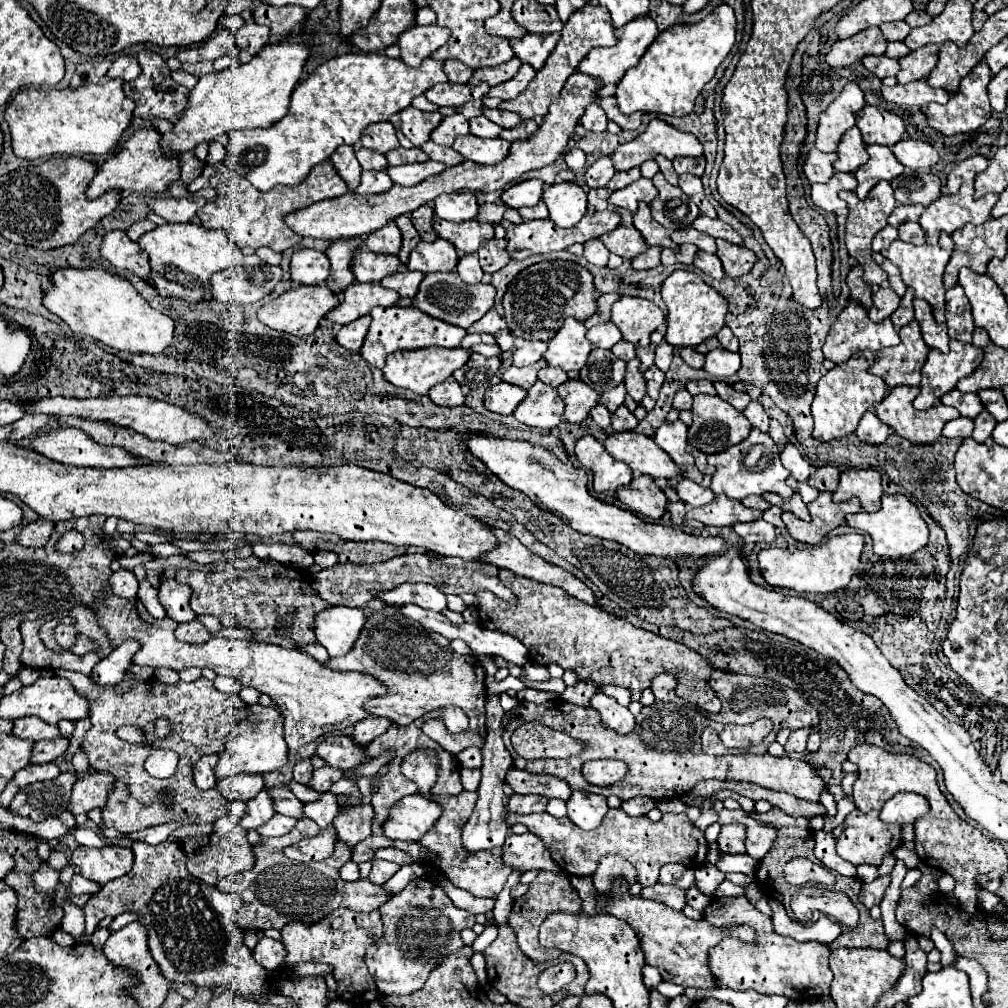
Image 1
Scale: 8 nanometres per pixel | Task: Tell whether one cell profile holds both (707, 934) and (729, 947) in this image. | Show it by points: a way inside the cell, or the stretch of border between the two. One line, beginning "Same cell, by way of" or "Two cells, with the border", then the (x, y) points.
Two cells, with the border (756, 939), (756, 942), (749, 944), (730, 934), (724, 936), (724, 939), (709, 951), (709, 967)

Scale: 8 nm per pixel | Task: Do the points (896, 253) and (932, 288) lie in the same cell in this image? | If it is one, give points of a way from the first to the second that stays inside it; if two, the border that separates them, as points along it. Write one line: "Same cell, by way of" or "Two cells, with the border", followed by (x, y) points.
Same cell, by way of (911, 264)

